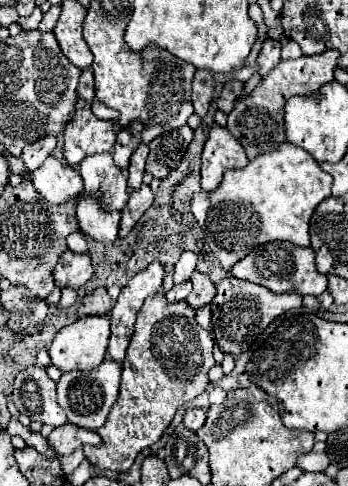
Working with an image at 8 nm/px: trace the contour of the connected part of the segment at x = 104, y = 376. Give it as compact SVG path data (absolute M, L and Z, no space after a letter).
M104 360L98 368L86 372L64 372L58 380L58 404L64 408L68 422L86 430L98 430L118 398L120 372L122 368L114 360Z

